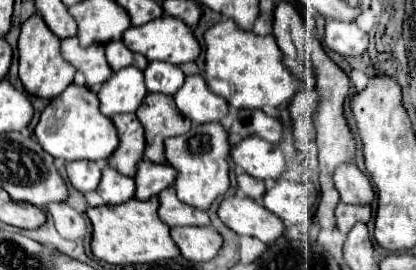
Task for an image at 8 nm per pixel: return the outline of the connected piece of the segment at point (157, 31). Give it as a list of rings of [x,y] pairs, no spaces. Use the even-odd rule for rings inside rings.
[[[160,16],[144,26],[132,26],[124,32],[124,44],[150,62],[170,62],[180,66],[192,62],[200,54],[200,44],[188,26],[172,16]]]

